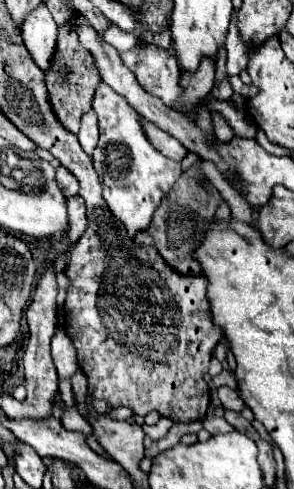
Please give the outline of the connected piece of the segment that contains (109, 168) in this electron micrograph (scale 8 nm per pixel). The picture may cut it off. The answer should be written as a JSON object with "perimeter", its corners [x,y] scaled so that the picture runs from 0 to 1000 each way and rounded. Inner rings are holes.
{"perimeter":[[[340,170],[327,178],[313,223],[333,235],[340,260],[340,288],[327,309],[313,313],[313,329],[354,378],[347,399],[374,431],[429,460],[435,476],[463,481],[469,472],[503,468],[503,456],[517,452],[531,423],[619,358],[612,333],[599,337],[585,325],[558,321],[503,288],[503,280],[490,276],[490,260],[476,260],[483,247],[469,227],[374,174]]]}

